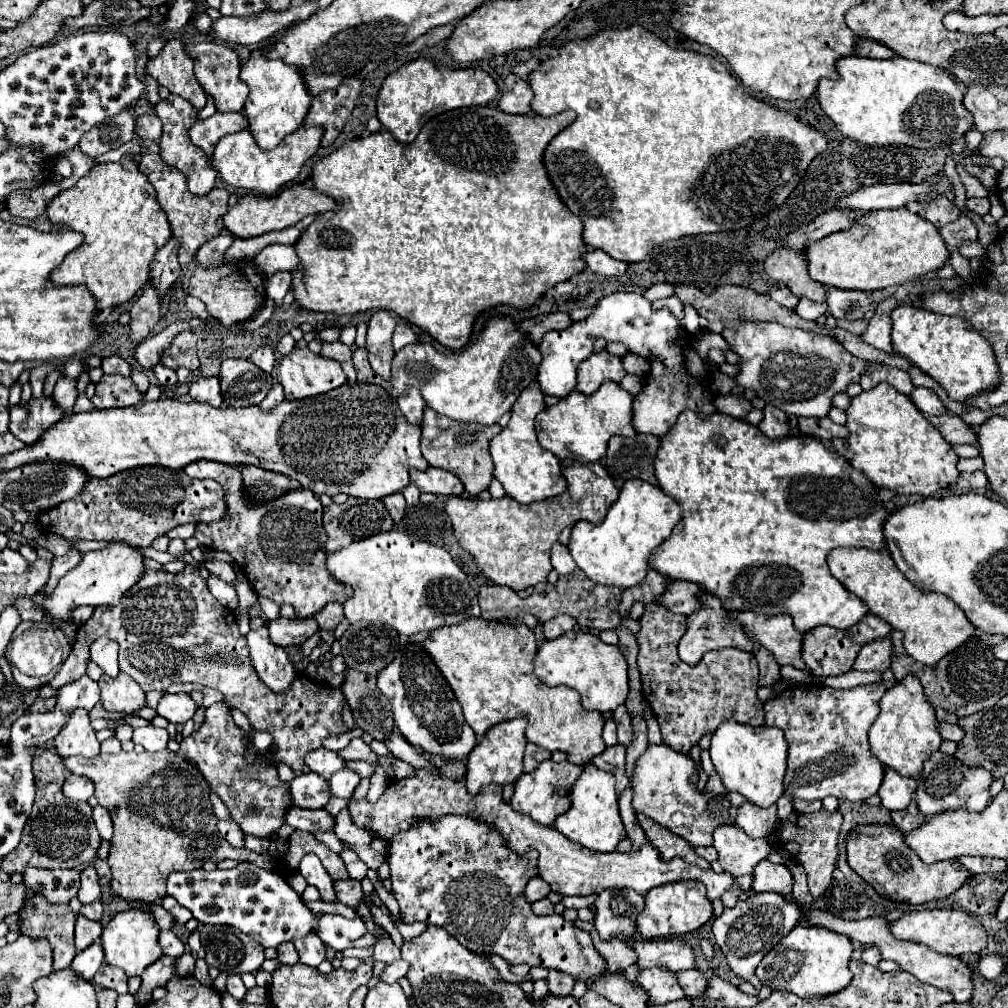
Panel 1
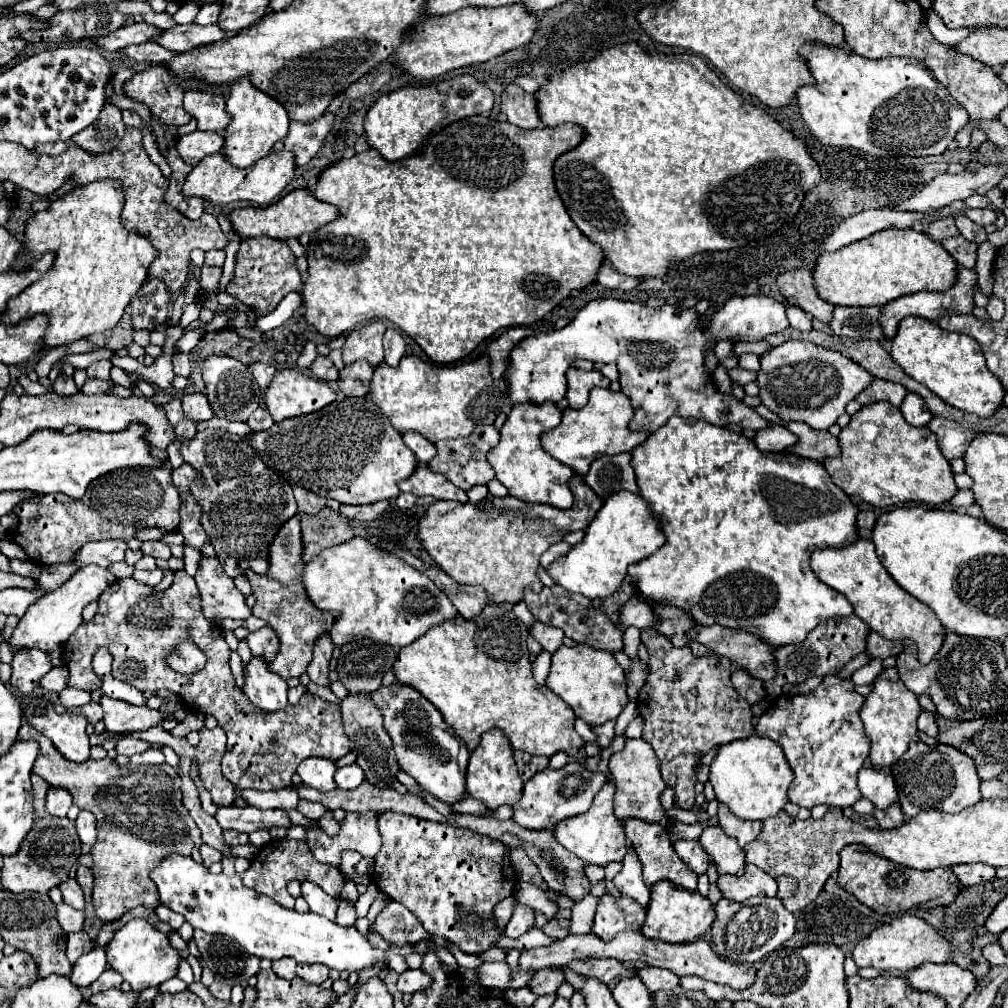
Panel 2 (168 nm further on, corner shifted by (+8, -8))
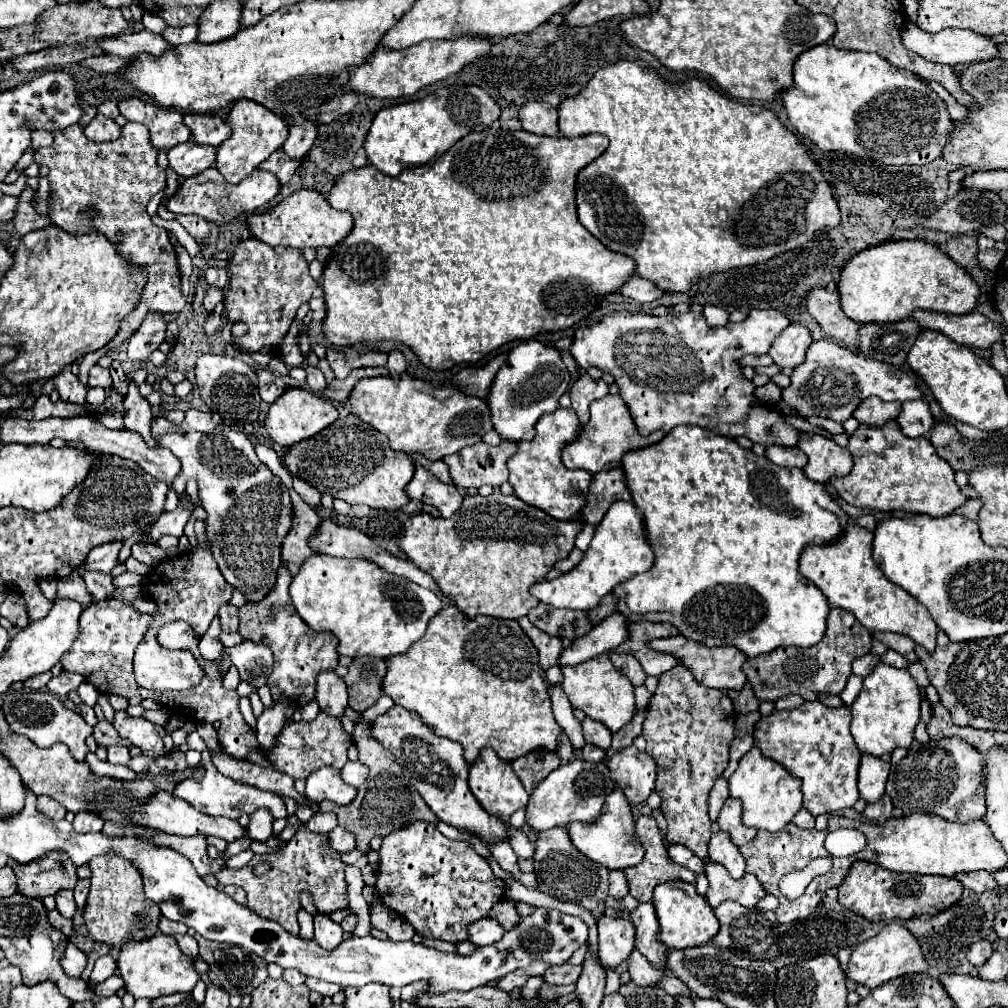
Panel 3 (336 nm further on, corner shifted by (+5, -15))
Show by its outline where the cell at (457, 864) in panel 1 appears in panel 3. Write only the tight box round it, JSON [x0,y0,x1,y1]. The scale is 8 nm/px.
[375,820,505,944]

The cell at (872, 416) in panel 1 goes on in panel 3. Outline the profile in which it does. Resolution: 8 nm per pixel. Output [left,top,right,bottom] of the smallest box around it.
[831,420,967,516]

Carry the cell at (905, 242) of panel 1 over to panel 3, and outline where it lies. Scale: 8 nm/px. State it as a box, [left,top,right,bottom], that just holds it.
[837,240,981,324]

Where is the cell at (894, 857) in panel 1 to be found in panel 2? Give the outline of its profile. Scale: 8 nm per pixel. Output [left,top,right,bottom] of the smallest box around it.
[838,845,958,915]

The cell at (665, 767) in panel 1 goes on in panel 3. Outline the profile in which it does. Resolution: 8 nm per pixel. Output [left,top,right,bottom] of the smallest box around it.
[609,746,657,812]

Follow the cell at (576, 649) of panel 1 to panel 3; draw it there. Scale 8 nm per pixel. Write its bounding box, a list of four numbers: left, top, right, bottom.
[561,654,635,732]

